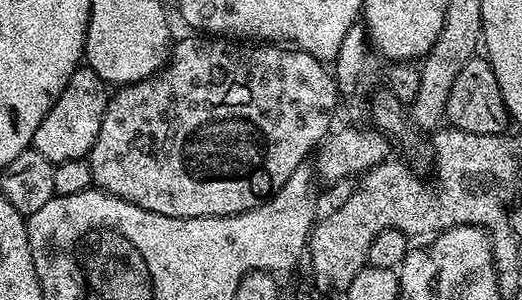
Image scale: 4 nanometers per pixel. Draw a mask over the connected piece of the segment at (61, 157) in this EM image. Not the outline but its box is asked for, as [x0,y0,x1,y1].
[31,65,108,164]

